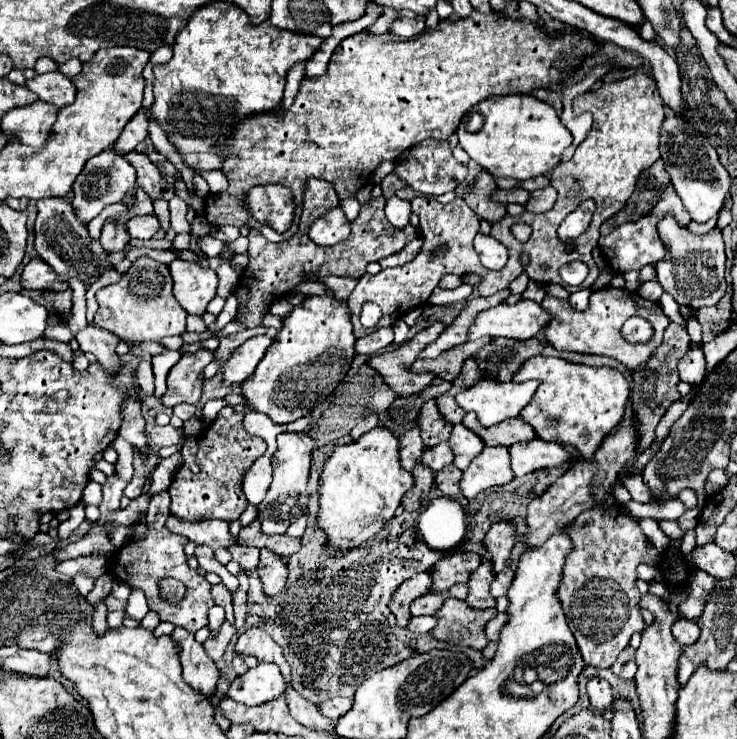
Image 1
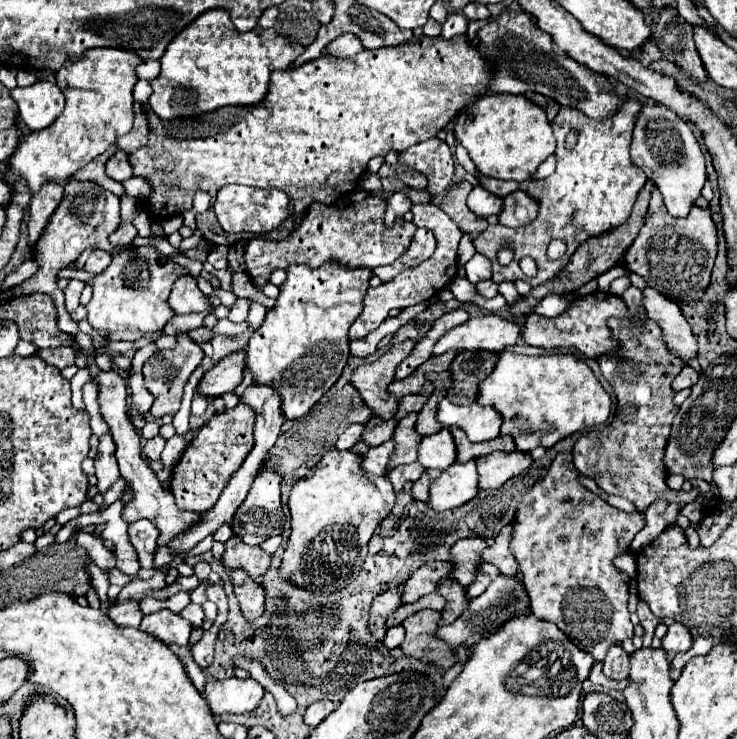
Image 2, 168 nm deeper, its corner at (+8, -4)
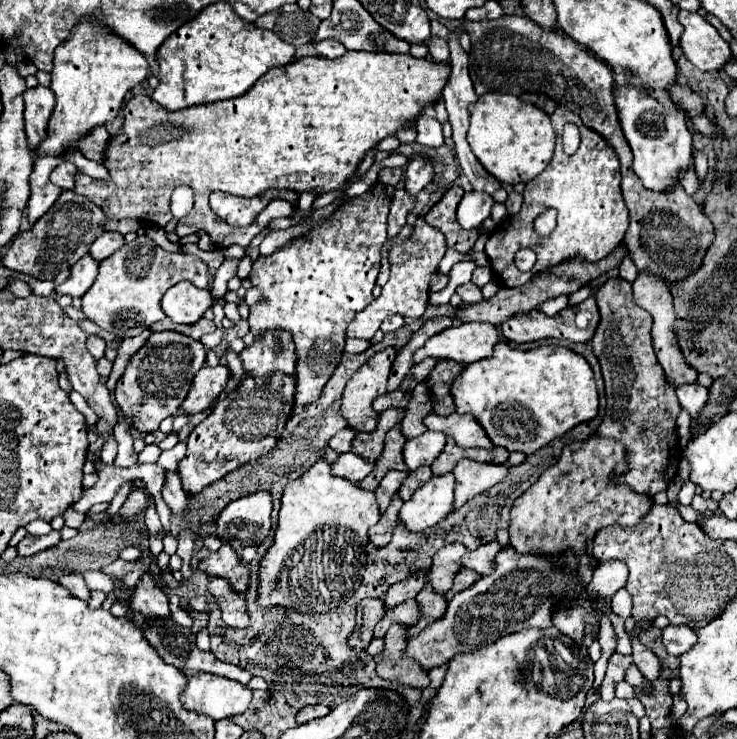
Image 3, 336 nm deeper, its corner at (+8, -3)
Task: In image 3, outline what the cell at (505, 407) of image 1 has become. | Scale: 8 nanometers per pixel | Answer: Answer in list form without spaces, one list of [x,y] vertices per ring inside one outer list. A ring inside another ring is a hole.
[[[434,413],[424,417],[424,425],[430,431],[440,431],[446,437],[452,437],[458,447],[470,449],[470,447],[480,447],[480,449],[490,449],[490,439],[486,433],[482,433],[482,427],[474,421],[474,417],[458,415],[452,413],[448,417],[438,417]]]

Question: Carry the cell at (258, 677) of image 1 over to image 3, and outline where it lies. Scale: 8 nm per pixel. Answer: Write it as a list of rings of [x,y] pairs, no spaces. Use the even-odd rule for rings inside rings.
[[[198,673],[188,677],[182,691],[182,705],[188,711],[196,711],[218,721],[246,711],[250,697],[252,691],[242,683],[218,675]]]

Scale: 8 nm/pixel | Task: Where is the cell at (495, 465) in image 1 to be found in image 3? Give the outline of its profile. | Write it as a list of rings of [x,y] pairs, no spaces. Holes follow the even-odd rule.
[[[454,475],[432,477],[400,507],[398,519],[410,533],[420,533],[428,527],[438,525],[452,511],[454,497]]]

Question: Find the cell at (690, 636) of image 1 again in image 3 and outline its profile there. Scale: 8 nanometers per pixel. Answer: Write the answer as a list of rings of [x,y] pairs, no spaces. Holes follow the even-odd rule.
[[[668,625],[662,631],[662,641],[670,655],[682,655],[696,643],[696,633],[686,625]]]

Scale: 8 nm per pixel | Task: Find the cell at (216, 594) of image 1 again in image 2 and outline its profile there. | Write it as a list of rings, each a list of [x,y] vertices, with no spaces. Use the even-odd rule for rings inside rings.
[[[138,520],[128,526],[128,536],[132,546],[138,552],[138,560],[142,568],[150,568],[150,562],[154,562],[154,552],[156,552],[156,538],[158,538],[158,528],[150,520]]]

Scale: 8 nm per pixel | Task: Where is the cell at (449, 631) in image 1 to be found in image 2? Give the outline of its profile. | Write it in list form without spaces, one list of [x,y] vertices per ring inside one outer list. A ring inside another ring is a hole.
[[[422,610],[406,618],[406,622],[402,622],[402,626],[406,628],[406,638],[400,648],[410,656],[448,670],[452,664],[458,662],[458,656],[444,640],[436,636],[440,618],[442,612],[438,610]]]

